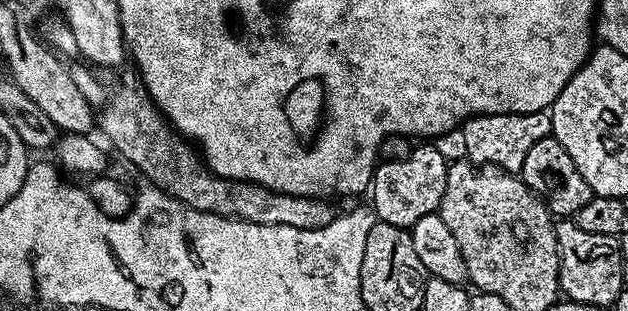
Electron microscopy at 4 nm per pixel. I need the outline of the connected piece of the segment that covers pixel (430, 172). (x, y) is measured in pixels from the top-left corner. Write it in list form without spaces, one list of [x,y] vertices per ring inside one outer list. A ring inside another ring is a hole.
[[[414,145],[411,156],[398,162],[382,161],[373,171],[371,209],[378,219],[387,224],[411,228],[423,216],[438,213],[443,200],[443,188],[447,188],[449,163],[439,156],[436,145]]]

